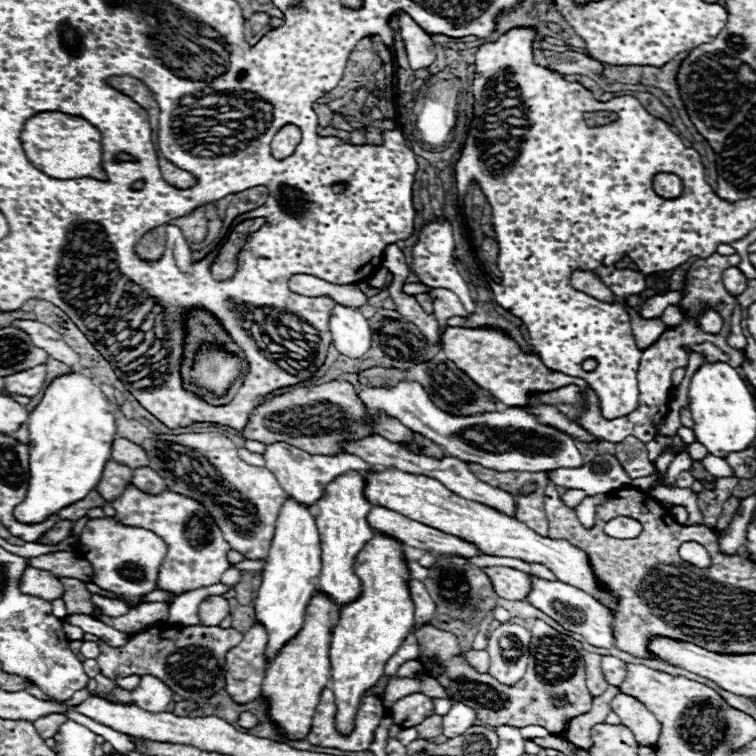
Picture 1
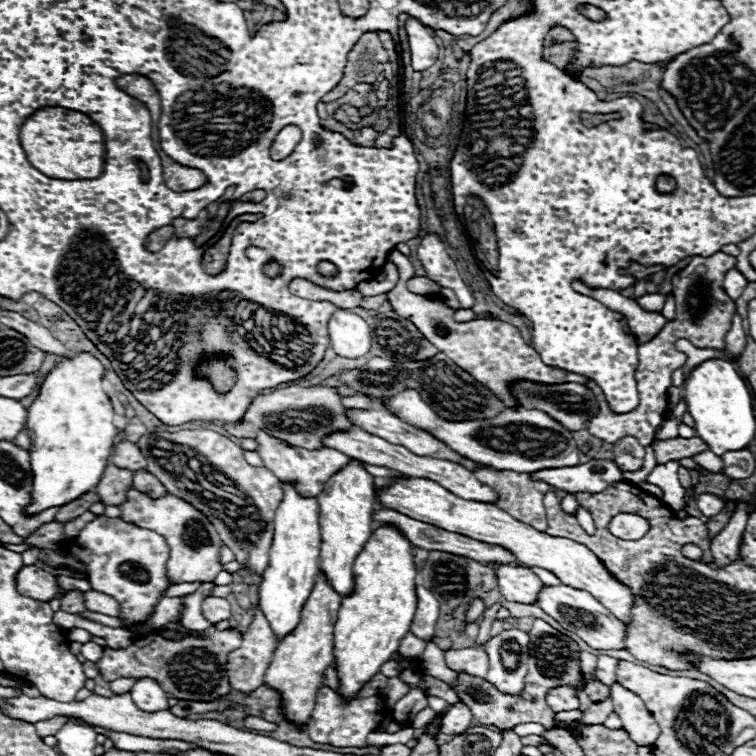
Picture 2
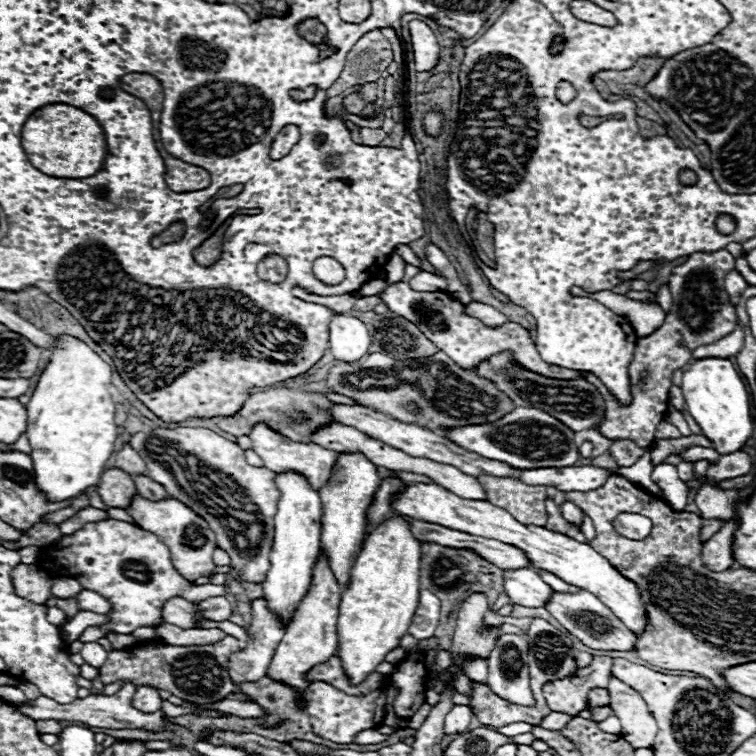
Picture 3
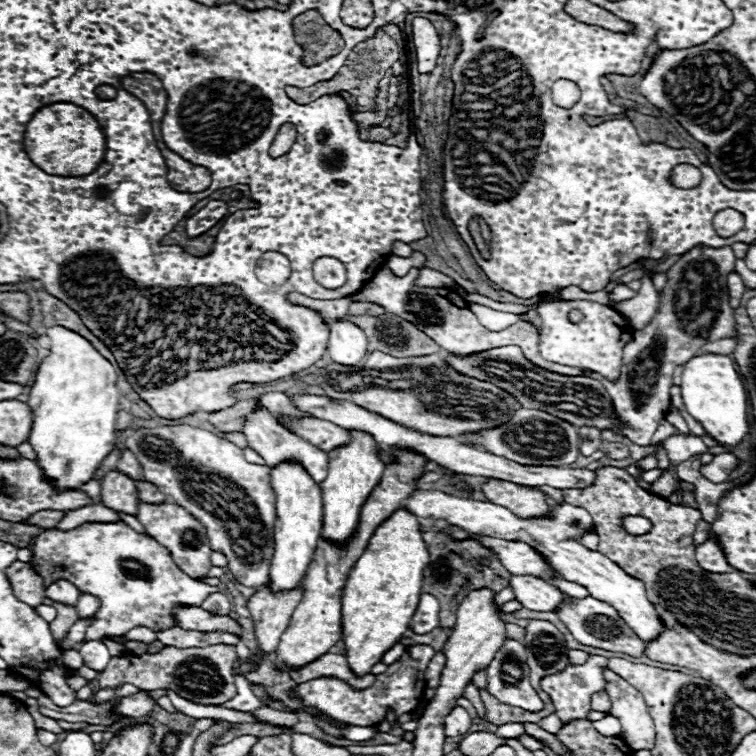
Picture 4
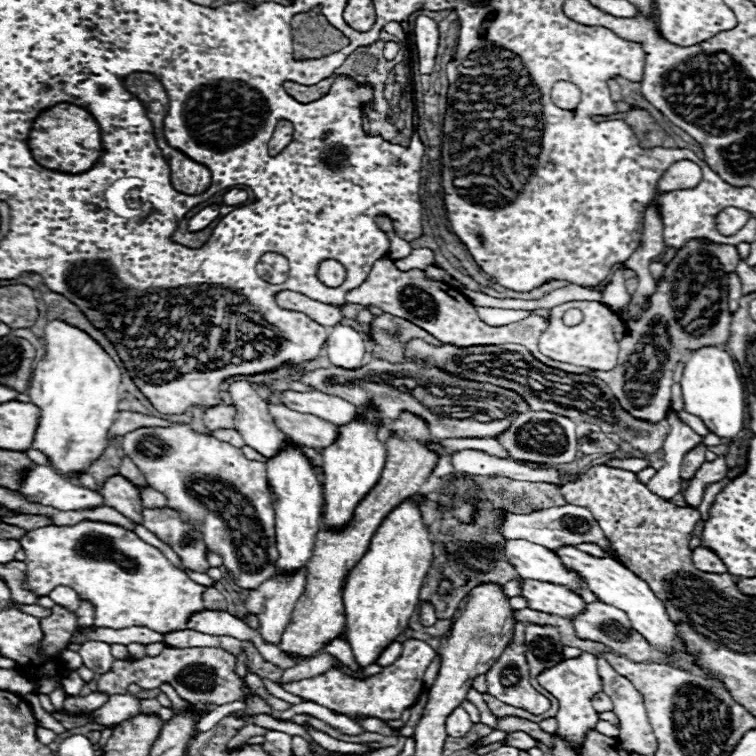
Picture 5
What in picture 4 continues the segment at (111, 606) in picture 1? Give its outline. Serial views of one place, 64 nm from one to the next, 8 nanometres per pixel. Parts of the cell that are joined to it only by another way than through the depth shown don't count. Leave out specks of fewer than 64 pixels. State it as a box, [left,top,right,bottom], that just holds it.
[76,594,100,618]

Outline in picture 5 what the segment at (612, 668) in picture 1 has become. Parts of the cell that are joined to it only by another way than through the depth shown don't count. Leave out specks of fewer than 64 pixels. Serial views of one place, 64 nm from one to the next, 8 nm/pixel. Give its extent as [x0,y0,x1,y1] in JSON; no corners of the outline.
[538,652,602,750]

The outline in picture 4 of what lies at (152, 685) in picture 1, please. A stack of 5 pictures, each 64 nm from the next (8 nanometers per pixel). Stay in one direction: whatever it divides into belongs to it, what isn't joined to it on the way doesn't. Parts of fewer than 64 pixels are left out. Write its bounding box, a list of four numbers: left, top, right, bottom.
[114,692,154,718]

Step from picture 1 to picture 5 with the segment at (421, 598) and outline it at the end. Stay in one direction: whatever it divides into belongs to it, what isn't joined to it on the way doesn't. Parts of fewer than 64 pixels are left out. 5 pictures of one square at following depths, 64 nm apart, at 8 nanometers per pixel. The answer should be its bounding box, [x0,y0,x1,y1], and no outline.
[420,604,438,628]

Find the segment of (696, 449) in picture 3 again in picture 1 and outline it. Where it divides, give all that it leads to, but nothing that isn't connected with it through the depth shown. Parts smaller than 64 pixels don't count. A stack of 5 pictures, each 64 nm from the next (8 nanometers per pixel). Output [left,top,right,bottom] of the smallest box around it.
[702,454,734,478]

